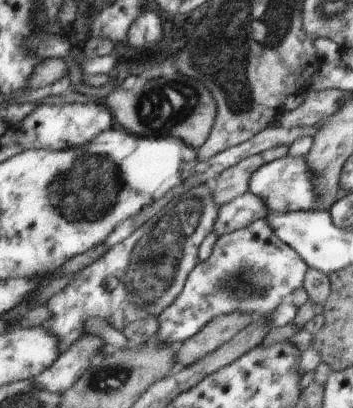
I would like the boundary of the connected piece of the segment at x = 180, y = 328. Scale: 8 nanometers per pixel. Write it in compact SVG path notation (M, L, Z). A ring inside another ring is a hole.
M258 219L241 229L217 236L208 260L199 262L194 268L185 290L178 298L165 308L158 316L159 326L156 338L165 343L178 344L198 334L211 320L218 315L229 312L249 312L254 318L264 313L276 310L282 301L290 300L295 288L302 288L308 265L298 256L298 253L284 244L273 232L266 219Z

